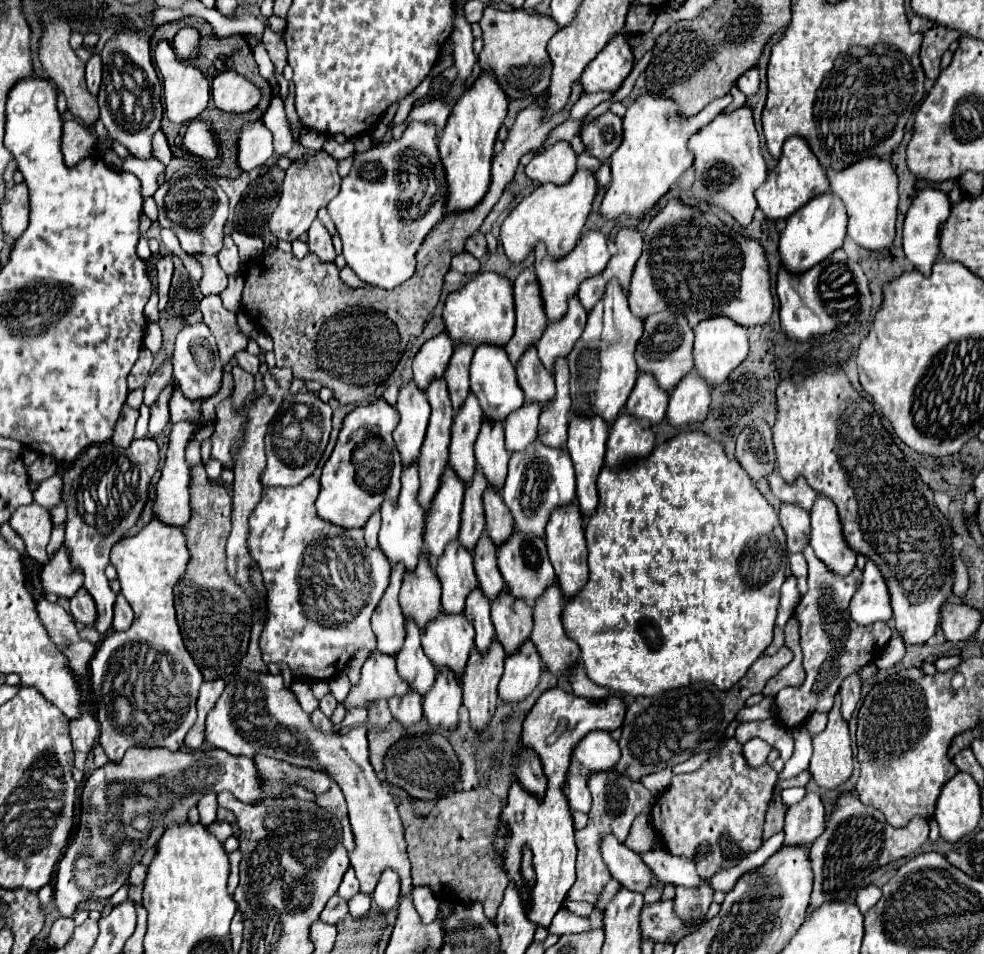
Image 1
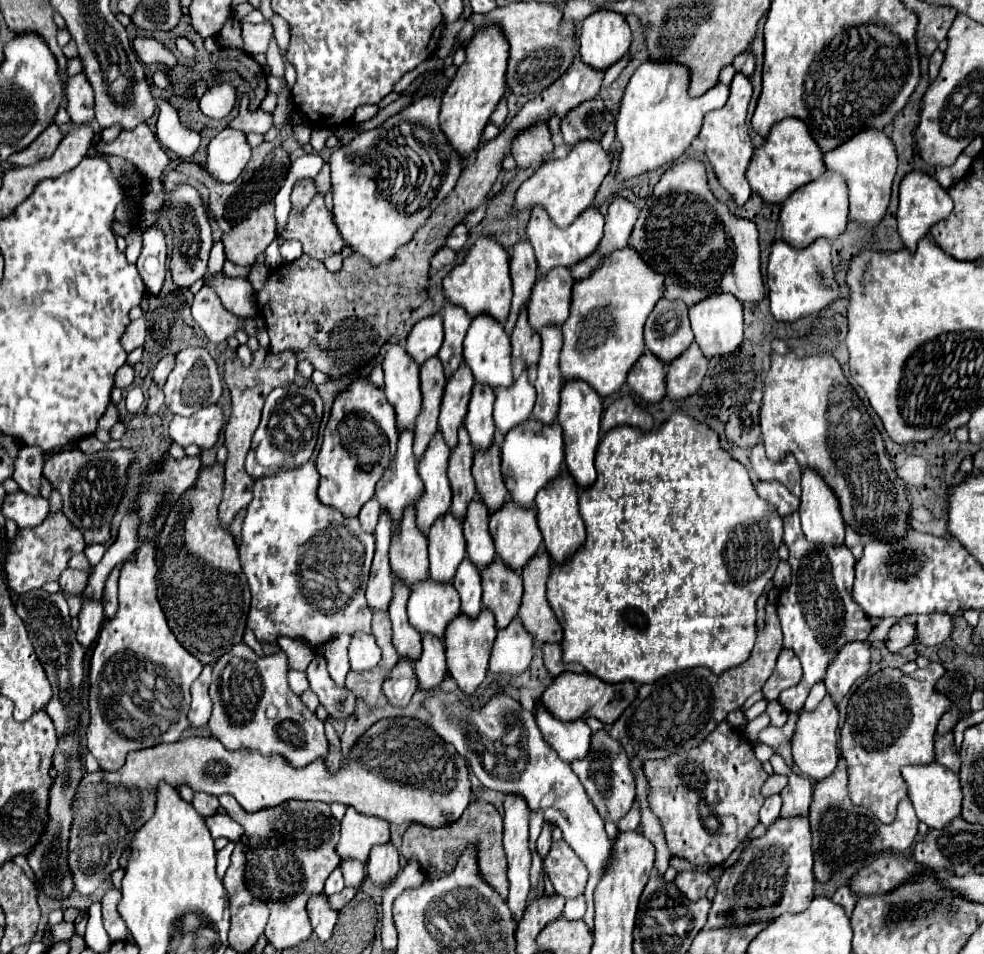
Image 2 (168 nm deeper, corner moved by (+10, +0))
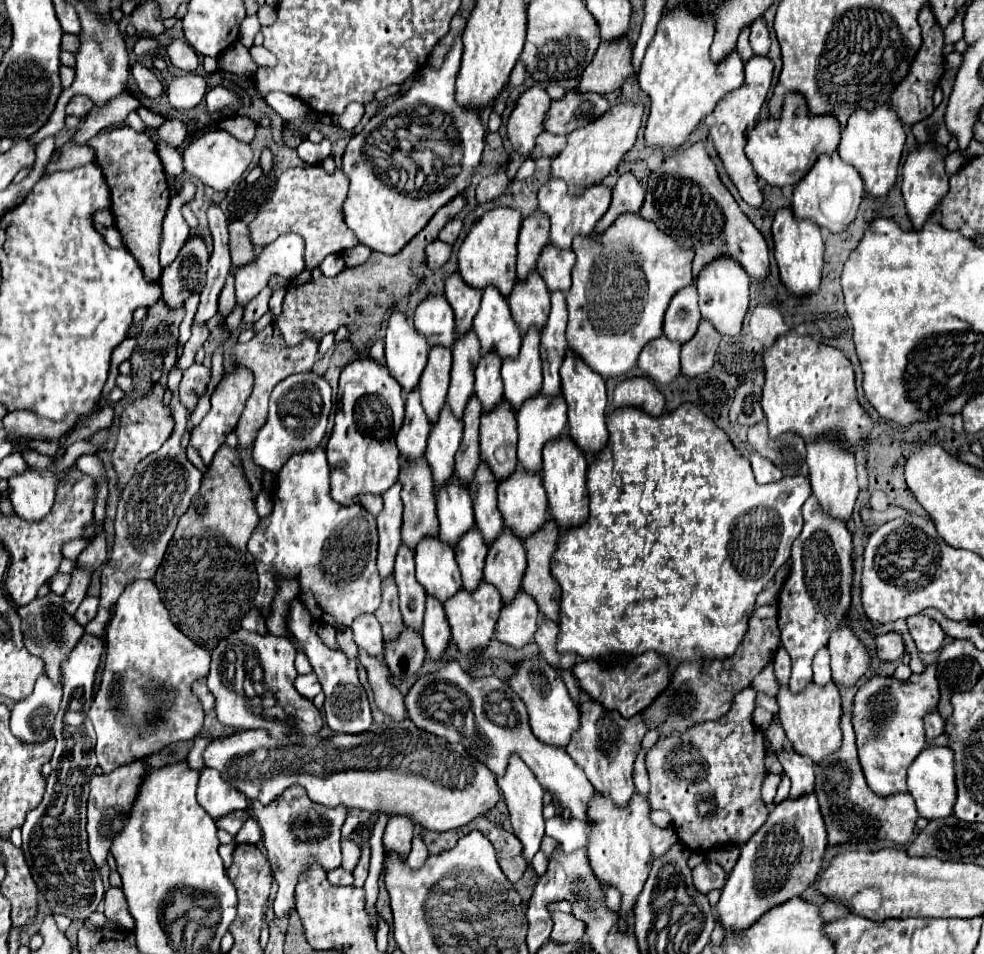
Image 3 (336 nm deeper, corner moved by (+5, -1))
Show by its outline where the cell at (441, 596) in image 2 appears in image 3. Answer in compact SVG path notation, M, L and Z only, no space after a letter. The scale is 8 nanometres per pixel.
M437 537L427 539L425 543L421 541L421 547L415 549L415 567L417 581L425 589L425 595L439 603L445 603L463 587L455 553L451 549L443 549Z

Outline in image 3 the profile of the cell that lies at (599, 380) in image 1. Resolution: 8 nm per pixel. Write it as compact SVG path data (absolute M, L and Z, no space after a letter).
M639 215L621 217L607 233L603 233L603 237L599 237L599 241L591 241L591 237L575 241L573 253L577 255L577 263L573 269L573 287L571 293L567 293L567 345L603 379L625 375L637 363L641 349L663 333L663 315L671 297L691 283L693 253L691 249L679 249L673 237L659 233L653 223L643 221Z

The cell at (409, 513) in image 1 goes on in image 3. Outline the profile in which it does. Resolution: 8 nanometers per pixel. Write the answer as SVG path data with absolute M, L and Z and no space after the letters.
M415 391L405 401L403 429L397 435L397 449L403 461L415 461L423 457L427 439L429 439L429 431L431 431L431 423L427 421L427 415L419 401L419 393Z

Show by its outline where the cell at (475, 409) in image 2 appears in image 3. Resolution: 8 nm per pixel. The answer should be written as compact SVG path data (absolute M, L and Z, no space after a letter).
M495 357L479 359L475 369L475 395L481 401L483 413L493 411L503 401L503 379L501 379L501 363Z

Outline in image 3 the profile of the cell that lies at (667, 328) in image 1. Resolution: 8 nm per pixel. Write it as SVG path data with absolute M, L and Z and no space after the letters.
M689 285L679 289L679 293L675 293L675 297L667 307L663 321L663 335L683 345L697 333L699 323L701 323L701 315L697 307L695 287Z

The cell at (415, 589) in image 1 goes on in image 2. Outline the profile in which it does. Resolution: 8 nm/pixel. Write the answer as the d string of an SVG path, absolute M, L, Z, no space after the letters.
M408 508L398 524L398 532L392 534L390 542L390 566L396 578L408 586L426 580L428 576L428 540L424 532L418 532L416 510Z

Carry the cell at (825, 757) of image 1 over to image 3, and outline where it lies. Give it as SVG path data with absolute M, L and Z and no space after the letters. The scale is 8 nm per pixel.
M811 683L811 689L805 689L803 693L791 693L789 689L779 689L777 693L777 703L781 707L779 719L785 729L787 739L791 741L793 749L809 757L813 763L819 763L827 755L833 755L841 747L841 699L839 699L839 689L835 683L819 689L815 683Z

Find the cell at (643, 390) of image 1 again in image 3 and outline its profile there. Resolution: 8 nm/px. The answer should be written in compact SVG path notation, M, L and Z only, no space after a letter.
M657 337L643 349L637 365L653 383L669 385L679 375L679 349L681 345L675 345L675 341Z

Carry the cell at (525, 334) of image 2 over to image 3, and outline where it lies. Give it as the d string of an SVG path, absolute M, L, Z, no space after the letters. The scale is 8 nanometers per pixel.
M537 271L531 273L531 277L527 277L523 285L515 285L509 297L509 307L521 335L531 327L545 327L549 317L549 293Z

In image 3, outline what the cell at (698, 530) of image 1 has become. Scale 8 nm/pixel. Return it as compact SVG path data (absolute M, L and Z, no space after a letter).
M683 403L669 415L661 417L647 417L643 411L635 407L615 409L607 417L609 441L607 449L595 457L589 465L587 473L587 489L589 489L589 519L585 525L569 529L561 533L557 551L553 553L551 573L559 583L563 597L561 597L561 621L559 621L559 637L557 637L557 651L575 653L581 659L593 657L597 663L605 665L605 659L615 655L629 655L637 657L645 651L655 651L667 661L685 663L685 661L701 661L701 659L727 659L735 653L741 645L747 629L749 619L755 609L755 597L765 589L765 585L773 579L775 571L789 559L791 545L799 537L803 527L801 505L811 495L811 485L807 477L783 477L771 485L759 485L753 477L749 459L741 457L723 429L719 429L713 419L709 419L703 411L699 411L691 403Z

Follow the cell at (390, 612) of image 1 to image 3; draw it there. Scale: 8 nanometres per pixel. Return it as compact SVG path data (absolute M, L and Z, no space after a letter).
M395 483L385 495L385 507L383 513L377 517L377 529L379 529L379 555L377 555L377 569L379 577L387 579L393 575L393 565L397 551L401 547L401 513L403 513L403 503L399 501L401 493L401 483Z

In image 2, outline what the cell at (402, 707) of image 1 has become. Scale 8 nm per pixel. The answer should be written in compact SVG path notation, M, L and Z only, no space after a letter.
M398 660L398 664L390 670L390 674L384 680L384 694L390 704L394 706L406 706L412 698L412 694L418 688L414 664L410 660Z

